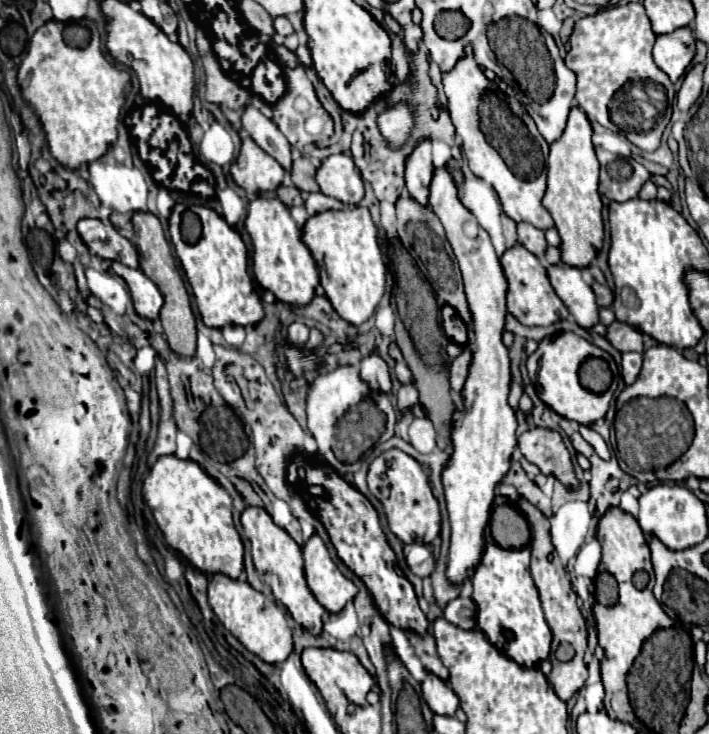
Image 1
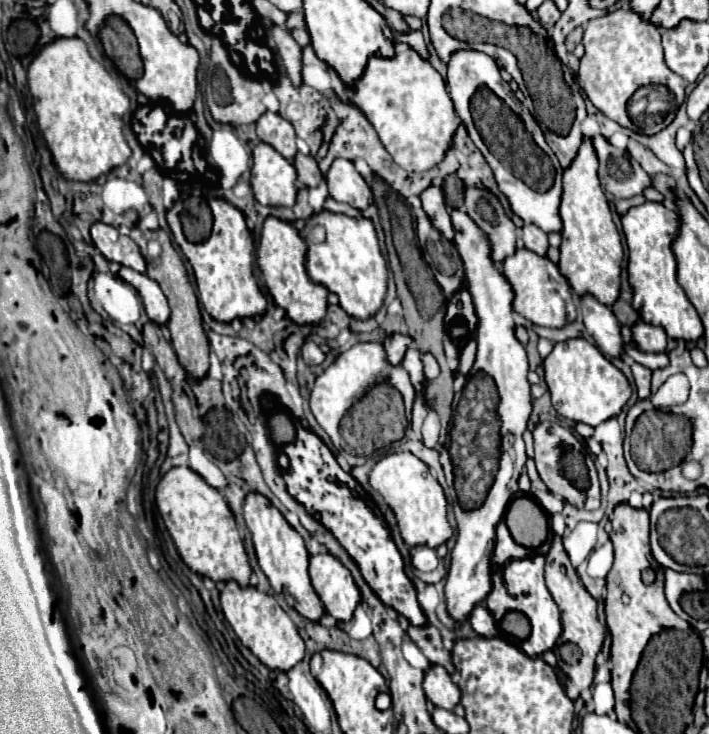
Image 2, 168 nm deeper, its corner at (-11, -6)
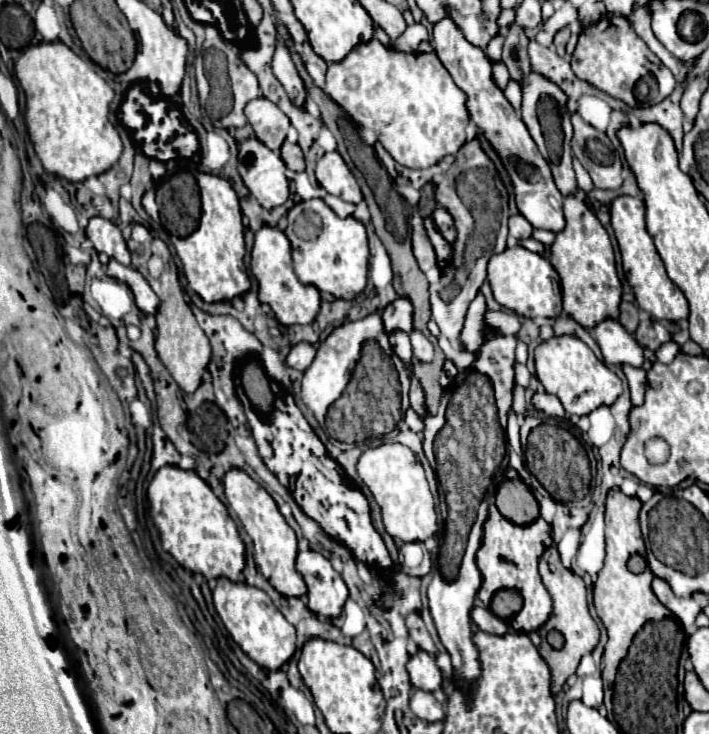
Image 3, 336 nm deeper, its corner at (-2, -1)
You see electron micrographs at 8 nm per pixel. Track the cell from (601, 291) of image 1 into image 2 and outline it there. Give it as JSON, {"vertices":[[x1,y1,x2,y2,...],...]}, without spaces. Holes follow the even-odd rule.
{"vertices":[[617,300,613,306,611,306,613,314,617,316,617,320,625,326,633,326,637,320,639,320,639,314,631,308,629,302,623,302,623,300]]}

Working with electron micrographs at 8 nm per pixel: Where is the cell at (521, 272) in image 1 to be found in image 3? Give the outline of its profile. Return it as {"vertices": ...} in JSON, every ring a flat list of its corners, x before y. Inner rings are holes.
{"vertices":[[520,245,506,247,502,253,494,255,488,261,488,281,494,293,494,299,514,311,520,317,558,317,562,313,562,293,560,293,560,277,538,253,532,253]]}

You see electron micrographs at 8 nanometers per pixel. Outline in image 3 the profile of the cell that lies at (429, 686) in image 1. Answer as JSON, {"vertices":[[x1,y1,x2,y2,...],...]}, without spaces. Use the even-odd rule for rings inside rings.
{"vertices":[[420,649,414,657,410,657,410,661,406,663,406,669,410,673,410,681,414,687,426,689,430,693,440,689,442,673,434,663,434,655]]}

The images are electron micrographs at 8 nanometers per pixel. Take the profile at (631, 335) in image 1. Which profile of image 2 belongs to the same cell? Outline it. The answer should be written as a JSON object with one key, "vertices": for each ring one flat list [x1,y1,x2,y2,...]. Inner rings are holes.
{"vertices":[[637,322,631,326,631,334,633,334,633,342,641,352,663,352,667,346,667,334,663,328]]}

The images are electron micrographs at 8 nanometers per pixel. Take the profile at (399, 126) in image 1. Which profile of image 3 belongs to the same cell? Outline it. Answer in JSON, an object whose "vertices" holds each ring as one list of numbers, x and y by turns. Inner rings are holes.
{"vertices":[[376,37,368,43,358,43,342,61,330,63,326,71,326,93,344,107,354,121,372,129,384,149,410,169,436,165,442,157,454,155,466,141,466,125,470,121,466,95,452,81,436,53,402,53,394,47,384,47]]}

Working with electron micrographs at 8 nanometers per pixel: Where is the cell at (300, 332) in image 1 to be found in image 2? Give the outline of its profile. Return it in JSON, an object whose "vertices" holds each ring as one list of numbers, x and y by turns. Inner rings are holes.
{"vertices":[[311,340,303,344,301,356,303,356,303,360,305,360,307,366,317,366,317,364,321,364,321,362,325,360,325,354,323,354,323,352,319,350,319,346,317,346,315,342,311,342]]}

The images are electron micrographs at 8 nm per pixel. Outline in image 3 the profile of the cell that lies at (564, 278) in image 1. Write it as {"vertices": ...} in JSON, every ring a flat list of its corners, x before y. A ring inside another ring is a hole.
{"vertices":[[602,321,592,329,596,343,602,349,608,365,632,365,642,367,644,349,642,345,620,325,620,321]]}

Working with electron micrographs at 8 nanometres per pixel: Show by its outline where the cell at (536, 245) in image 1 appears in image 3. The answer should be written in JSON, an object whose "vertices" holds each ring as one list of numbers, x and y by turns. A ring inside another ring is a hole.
{"vertices":[[520,213,510,217,508,227,510,227,510,235,512,235,514,239,526,239,526,237,532,235,532,225,530,225]]}

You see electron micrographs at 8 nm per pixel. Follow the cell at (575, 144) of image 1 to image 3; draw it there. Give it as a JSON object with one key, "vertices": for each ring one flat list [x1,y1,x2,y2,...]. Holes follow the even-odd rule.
{"vertices":[[584,191,574,193,574,197,566,197,564,201,566,227,556,235,556,241,552,243,550,261,560,275,564,313,572,317,578,325,594,329,598,323,606,319,620,317,622,283,616,273,610,237,596,219,596,215,586,207,584,199,586,199]]}

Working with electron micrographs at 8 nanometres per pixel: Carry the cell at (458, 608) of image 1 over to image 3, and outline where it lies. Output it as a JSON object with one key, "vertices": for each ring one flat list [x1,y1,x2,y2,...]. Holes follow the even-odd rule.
{"vertices":[[476,605,476,607,474,607,472,619,474,619,474,623,476,623,482,631,492,633,492,635,506,635,506,633,510,631,510,625,508,625,504,619,496,617,496,615,494,615,488,607,484,607,484,605]]}

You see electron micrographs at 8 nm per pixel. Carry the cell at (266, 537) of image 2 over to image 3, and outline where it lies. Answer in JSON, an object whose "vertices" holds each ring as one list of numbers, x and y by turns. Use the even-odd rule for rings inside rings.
{"vertices":[[230,469,224,475,224,493,230,503,230,507,238,513,244,529,252,537,254,561,262,576,282,595,286,597,302,597,306,593,306,583,302,575,294,569,296,561,296,533,286,523,284,515,280,513,276,501,270,497,270,493,256,483,248,473,242,469]]}

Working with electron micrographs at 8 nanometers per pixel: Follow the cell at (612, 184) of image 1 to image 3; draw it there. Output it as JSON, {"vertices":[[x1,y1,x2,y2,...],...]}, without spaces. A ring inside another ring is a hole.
{"vertices":[[572,115,574,135,572,135,572,153,590,173,594,187,598,189,620,189,622,185,622,163,612,141,606,133,584,123,580,115]]}

